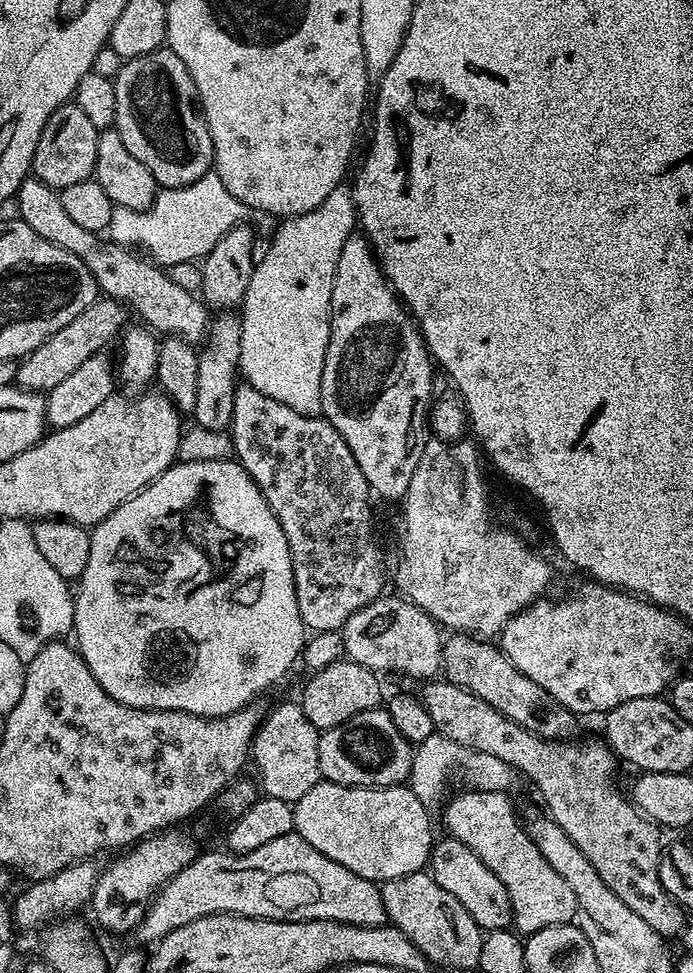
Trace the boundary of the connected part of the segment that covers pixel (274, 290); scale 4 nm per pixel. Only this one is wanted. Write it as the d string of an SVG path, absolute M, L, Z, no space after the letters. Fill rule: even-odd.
M344 186L336 188L330 194L330 198L326 198L326 202L322 202L322 206L314 206L314 210L310 210L306 214L287 217L287 219L277 227L276 233L270 238L270 251L267 252L266 258L262 258L262 262L256 264L256 269L253 270L252 277L250 278L250 286L246 286L246 294L242 301L242 309L244 308L244 312L242 311L242 315L240 316L242 338L240 339L239 375L243 377L250 386L254 386L254 390L258 390L264 396L269 396L278 402L282 402L286 406L290 406L290 410L298 410L298 414L315 416L320 412L320 403L322 402L322 394L320 393L322 390L322 366L326 362L326 346L330 342L330 318L332 317L334 274L338 270L338 258L342 254L342 246L346 246L346 242L354 234L354 229L357 227L357 224L356 203L352 201L351 191Z

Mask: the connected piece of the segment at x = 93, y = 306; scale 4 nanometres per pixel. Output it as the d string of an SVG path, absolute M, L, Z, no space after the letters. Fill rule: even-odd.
M102 296L82 310L77 318L67 326L62 326L61 330L52 334L42 345L38 346L30 355L21 359L17 365L16 379L17 385L28 391L47 392L71 373L78 370L83 362L100 351L113 338L113 340L123 331L127 323L127 311L119 301Z

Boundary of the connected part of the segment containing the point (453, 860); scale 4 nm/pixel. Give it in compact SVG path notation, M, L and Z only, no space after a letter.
M451 838L443 839L437 839L432 846L430 875L434 882L438 882L442 890L458 898L458 902L466 906L470 918L474 918L474 922L478 922L478 926L484 932L512 928L510 894L506 894L506 886L502 886L498 874L494 874L494 870L490 870L490 866L486 866L486 862L482 862L482 858L474 854L474 850L470 850L470 846Z

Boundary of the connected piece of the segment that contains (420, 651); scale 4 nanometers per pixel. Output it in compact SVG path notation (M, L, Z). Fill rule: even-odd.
M387 596L372 600L343 624L340 633L345 657L377 674L398 672L421 680L435 677L442 665L441 627L432 616L404 597Z

